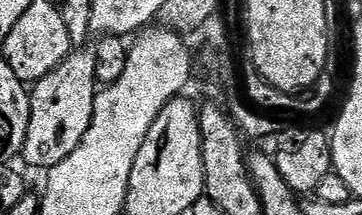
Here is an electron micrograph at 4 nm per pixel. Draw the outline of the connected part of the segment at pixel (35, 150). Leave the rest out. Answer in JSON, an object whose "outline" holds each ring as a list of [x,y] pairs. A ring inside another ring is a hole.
{"outline":[[[84,49],[73,50],[58,69],[42,77],[31,88],[30,125],[26,129],[22,159],[32,167],[47,169],[66,161],[66,157],[78,149],[82,137],[86,137],[86,129],[90,129],[98,90],[96,57],[80,50]]]}

